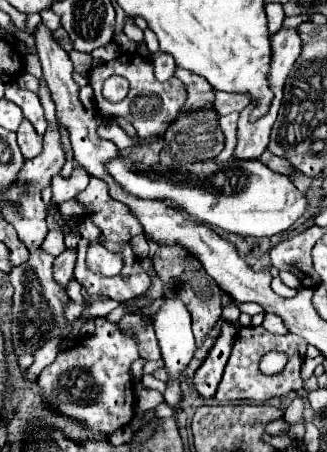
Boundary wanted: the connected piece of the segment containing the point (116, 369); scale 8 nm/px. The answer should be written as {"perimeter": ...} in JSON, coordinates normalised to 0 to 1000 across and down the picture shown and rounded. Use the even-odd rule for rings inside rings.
{"perimeter":[[[318,699],[300,704],[287,743],[232,757],[220,774],[177,783],[177,792],[122,823],[116,841],[141,889],[324,965],[391,942],[410,925],[416,889],[398,810],[428,792],[422,770],[428,765],[404,739],[379,735],[355,712],[336,712]]]}

